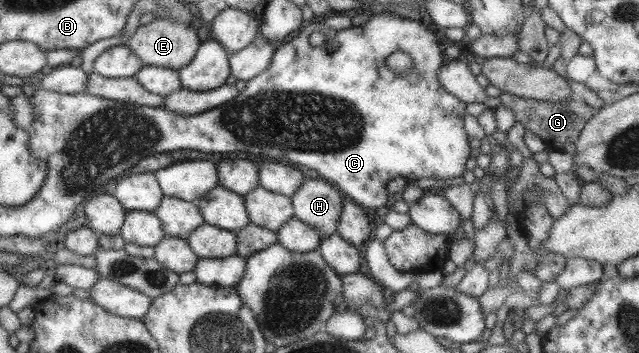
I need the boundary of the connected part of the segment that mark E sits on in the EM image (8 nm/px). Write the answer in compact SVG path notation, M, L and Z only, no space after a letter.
M157 18L147 25L139 25L138 29L127 41L127 48L139 58L143 66L152 66L179 70L189 64L200 43L204 40L202 32L192 26L185 26L171 20Z

